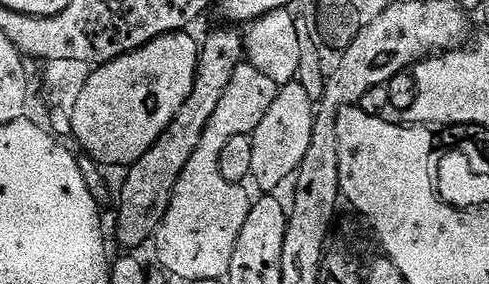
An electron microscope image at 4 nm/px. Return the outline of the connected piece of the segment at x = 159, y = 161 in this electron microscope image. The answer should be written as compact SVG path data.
M222 25L205 40L201 40L198 49L198 68L192 85L192 93L180 105L176 117L160 133L158 140L135 163L131 163L125 172L126 180L122 183L122 192L118 195L118 243L122 247L142 247L155 238L158 224L162 222L166 206L170 203L170 195L174 192L176 181L188 165L188 157L192 155L202 131L216 105L220 105L220 97L228 87L228 81L234 76L240 60L244 55L243 36L237 35L235 28Z

